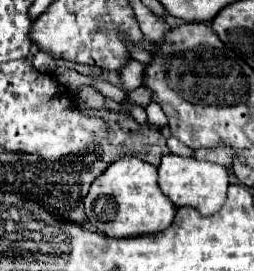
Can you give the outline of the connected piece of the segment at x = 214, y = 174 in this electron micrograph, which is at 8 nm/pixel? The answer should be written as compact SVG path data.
M169 153L161 159L159 165L159 187L175 203L175 207L191 205L199 209L201 215L211 215L217 213L227 199L229 179L225 167L221 169L209 161L197 161L193 157L179 157L175 153Z

